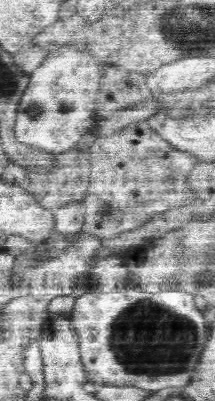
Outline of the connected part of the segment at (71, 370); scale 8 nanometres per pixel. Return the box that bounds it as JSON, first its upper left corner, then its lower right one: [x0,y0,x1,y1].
[39,312,90,383]

